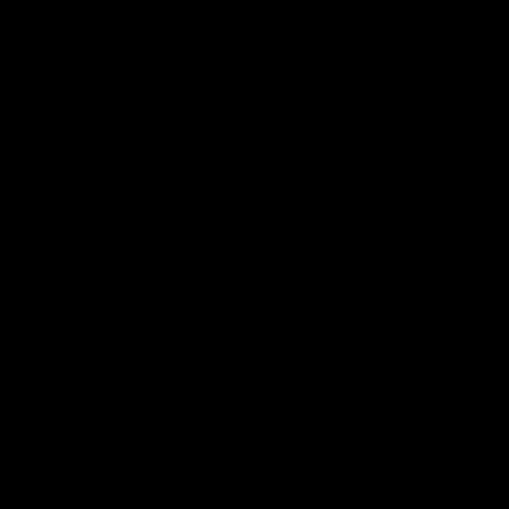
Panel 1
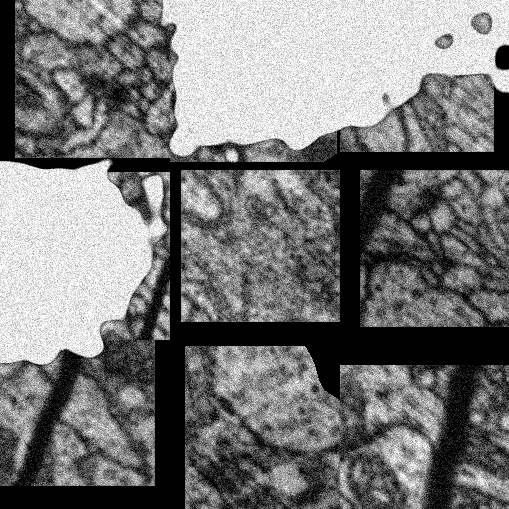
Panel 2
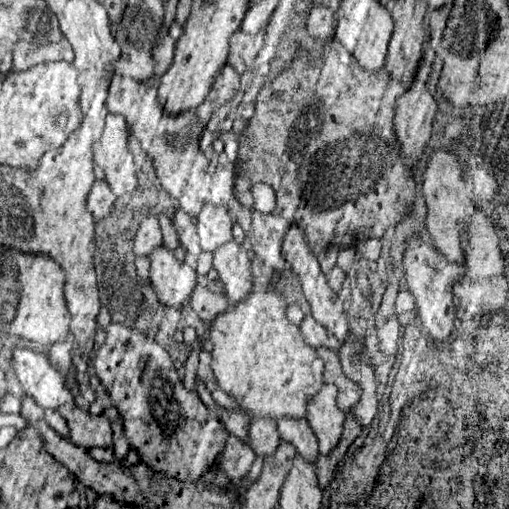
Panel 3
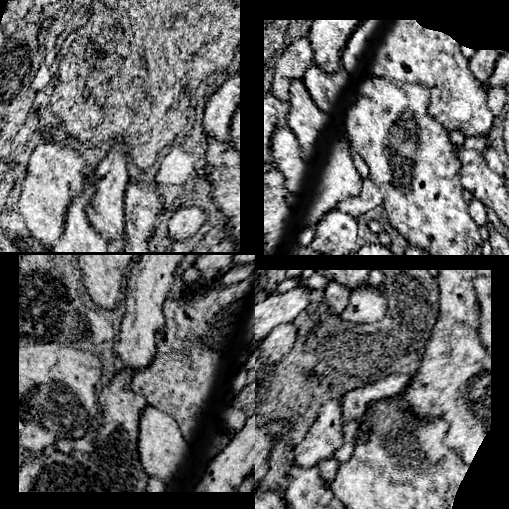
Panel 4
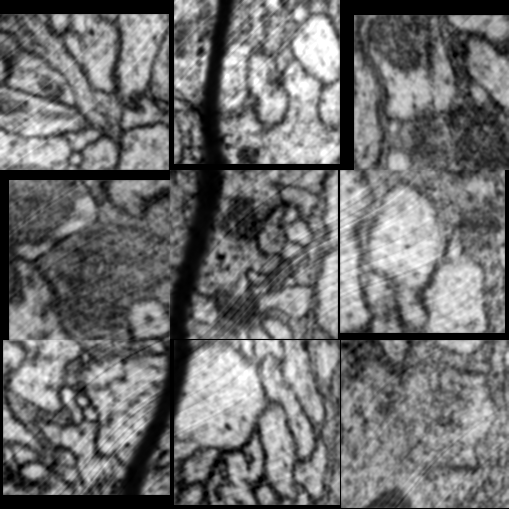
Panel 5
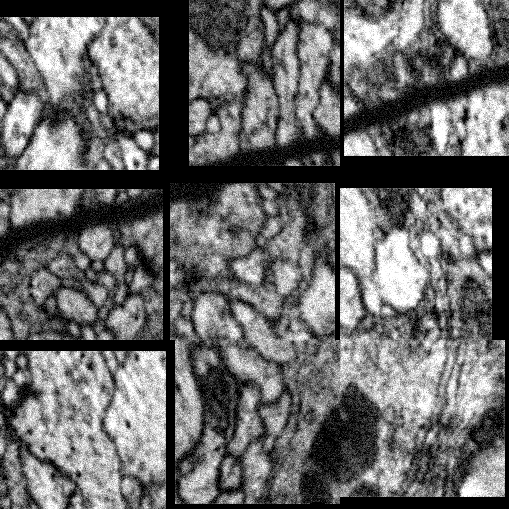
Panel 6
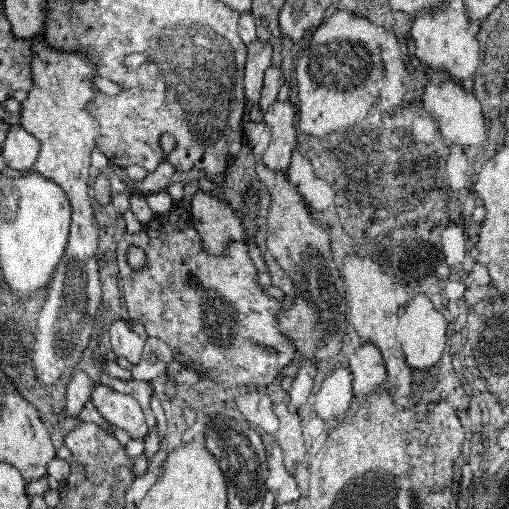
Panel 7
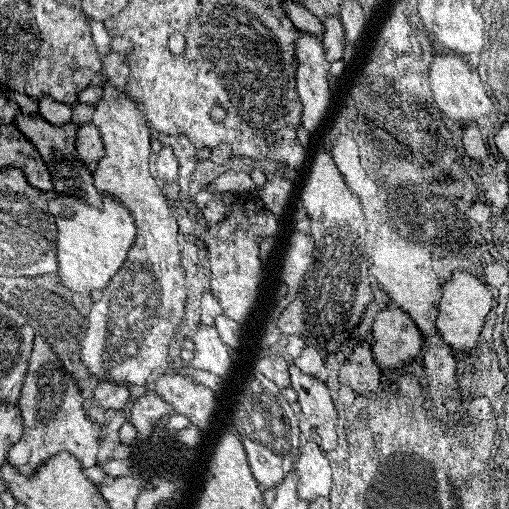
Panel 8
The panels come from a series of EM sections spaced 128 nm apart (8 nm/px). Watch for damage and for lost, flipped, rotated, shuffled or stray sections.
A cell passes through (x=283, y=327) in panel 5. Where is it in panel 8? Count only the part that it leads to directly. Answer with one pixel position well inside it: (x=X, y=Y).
(x=317, y=406)

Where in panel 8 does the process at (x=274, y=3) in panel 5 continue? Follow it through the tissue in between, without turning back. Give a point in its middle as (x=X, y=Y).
(x=336, y=290)

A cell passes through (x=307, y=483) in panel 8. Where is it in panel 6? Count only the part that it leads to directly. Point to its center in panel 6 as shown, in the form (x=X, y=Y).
(x=242, y=359)

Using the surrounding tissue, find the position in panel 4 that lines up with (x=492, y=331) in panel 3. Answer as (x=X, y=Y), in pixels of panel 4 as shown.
(x=60, y=142)

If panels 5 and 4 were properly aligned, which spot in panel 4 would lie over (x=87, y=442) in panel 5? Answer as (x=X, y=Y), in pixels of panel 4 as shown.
(x=479, y=174)

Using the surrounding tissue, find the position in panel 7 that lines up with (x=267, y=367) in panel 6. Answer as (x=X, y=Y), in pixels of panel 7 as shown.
(x=283, y=456)

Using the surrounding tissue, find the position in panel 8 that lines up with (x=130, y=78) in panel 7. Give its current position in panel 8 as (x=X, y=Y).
(x=173, y=45)

